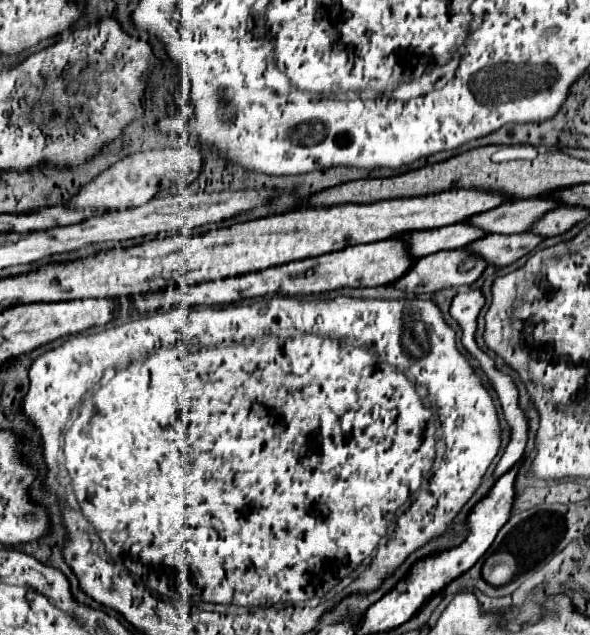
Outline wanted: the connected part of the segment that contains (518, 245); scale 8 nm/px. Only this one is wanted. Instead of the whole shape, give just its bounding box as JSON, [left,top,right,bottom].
[467,233,545,265]

